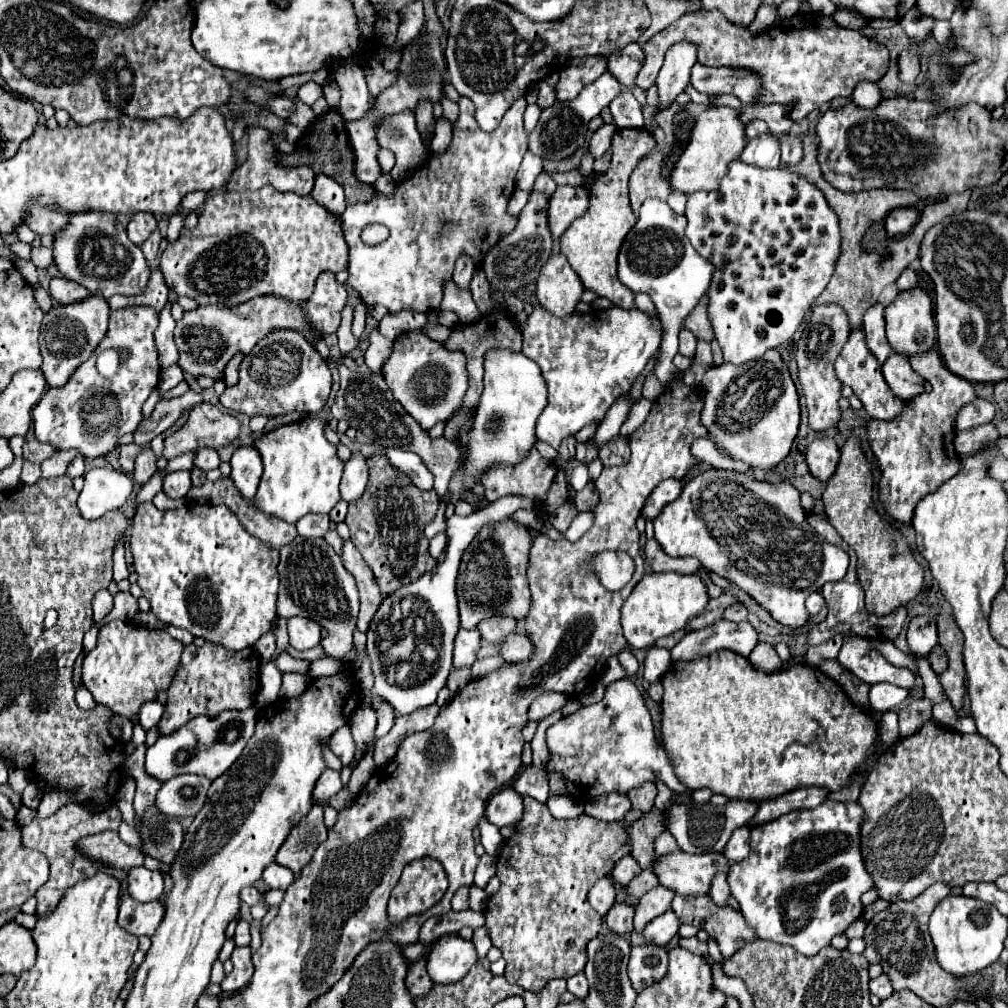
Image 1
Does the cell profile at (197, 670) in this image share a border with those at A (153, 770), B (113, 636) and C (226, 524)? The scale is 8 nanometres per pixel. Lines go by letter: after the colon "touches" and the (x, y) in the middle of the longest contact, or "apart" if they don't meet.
A: touches (207, 715)
B: touches (176, 667)
C: touches (228, 648)

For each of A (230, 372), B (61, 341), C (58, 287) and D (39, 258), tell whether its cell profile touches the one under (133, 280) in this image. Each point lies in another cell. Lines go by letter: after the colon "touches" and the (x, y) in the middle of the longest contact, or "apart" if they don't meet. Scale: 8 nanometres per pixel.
A: apart
B: touches (101, 295)
C: touches (78, 283)
D: touches (53, 256)

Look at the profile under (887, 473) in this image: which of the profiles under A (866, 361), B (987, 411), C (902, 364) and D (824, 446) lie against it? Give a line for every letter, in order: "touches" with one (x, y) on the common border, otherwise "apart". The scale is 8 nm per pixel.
A: touches (892, 417)
B: touches (960, 410)
C: touches (915, 370)
D: apart

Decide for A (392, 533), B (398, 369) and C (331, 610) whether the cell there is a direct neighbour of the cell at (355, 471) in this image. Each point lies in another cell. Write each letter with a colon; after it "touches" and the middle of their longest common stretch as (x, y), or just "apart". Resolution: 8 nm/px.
A: touches (366, 485)
B: apart
C: apart

